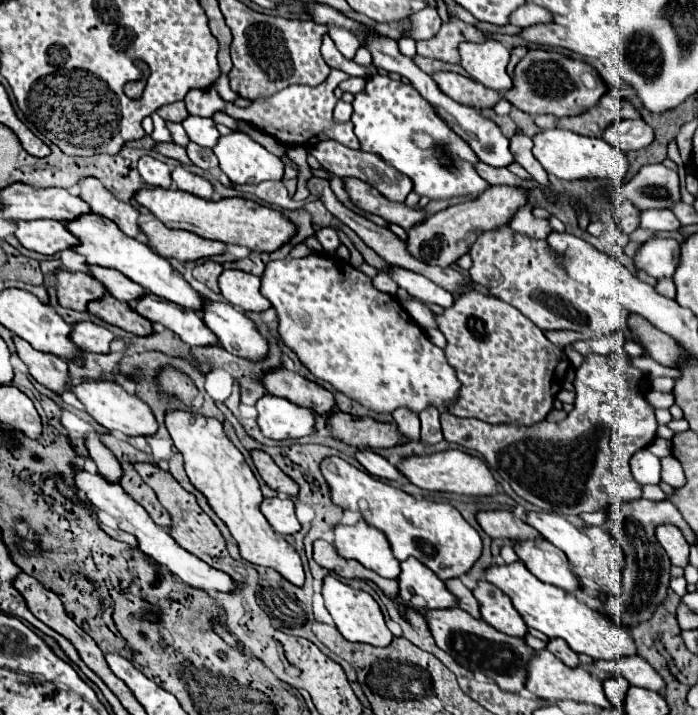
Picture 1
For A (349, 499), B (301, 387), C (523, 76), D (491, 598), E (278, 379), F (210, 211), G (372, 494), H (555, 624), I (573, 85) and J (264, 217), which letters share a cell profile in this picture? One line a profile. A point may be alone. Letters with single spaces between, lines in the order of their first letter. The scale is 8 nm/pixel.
A G
B E
C I
D
F J
H

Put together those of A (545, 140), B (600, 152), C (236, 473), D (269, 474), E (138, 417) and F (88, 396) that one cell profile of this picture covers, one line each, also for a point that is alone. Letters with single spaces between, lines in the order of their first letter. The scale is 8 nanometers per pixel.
A B
C
D
E F

